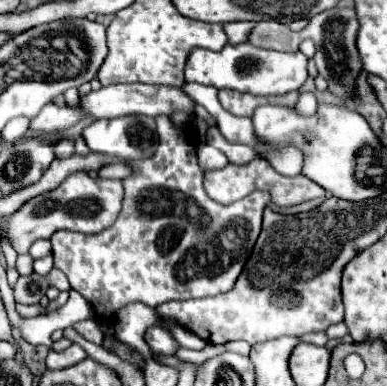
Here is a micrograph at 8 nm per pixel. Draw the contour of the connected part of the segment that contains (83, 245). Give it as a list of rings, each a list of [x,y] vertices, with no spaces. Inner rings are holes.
[[[157,117],[157,131],[161,143],[155,157],[133,161],[135,173],[123,179],[123,209],[115,225],[97,235],[57,231],[51,237],[55,267],[67,275],[71,289],[79,291],[95,309],[95,317],[105,323],[111,323],[117,311],[135,301],[159,307],[167,301],[211,297],[231,291],[259,237],[263,209],[269,205],[269,193],[265,191],[251,193],[231,205],[211,201],[203,191],[203,171],[197,165],[197,151],[191,139],[183,139],[169,117]],[[207,249],[213,249],[213,261]]]

